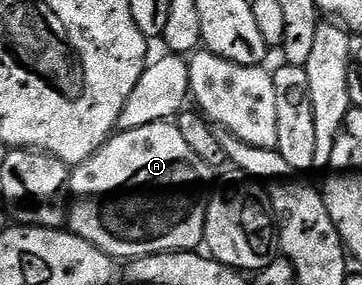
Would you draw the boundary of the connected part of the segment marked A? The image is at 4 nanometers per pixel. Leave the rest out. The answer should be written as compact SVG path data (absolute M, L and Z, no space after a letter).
M170 121L116 133L93 157L86 158L70 171L70 229L115 260L130 260L170 250L194 250L203 242L209 191L213 186L211 170L208 162L201 160L201 156L185 144L178 125Z

